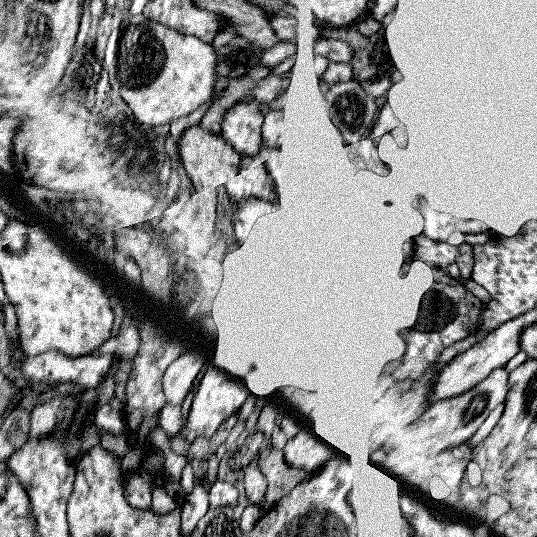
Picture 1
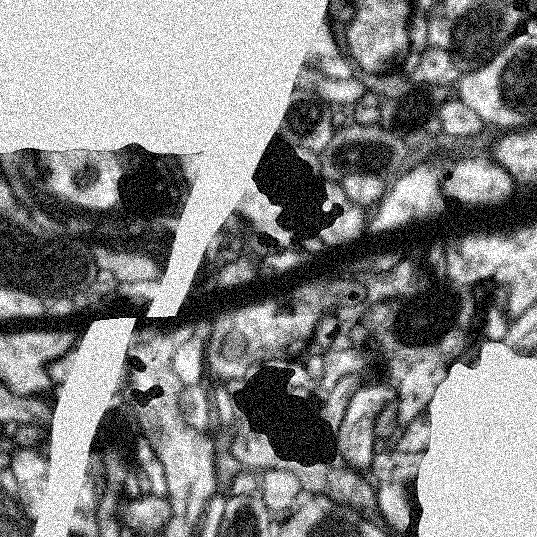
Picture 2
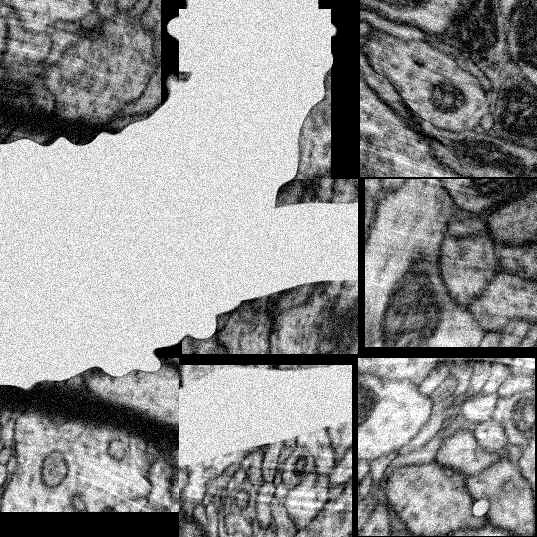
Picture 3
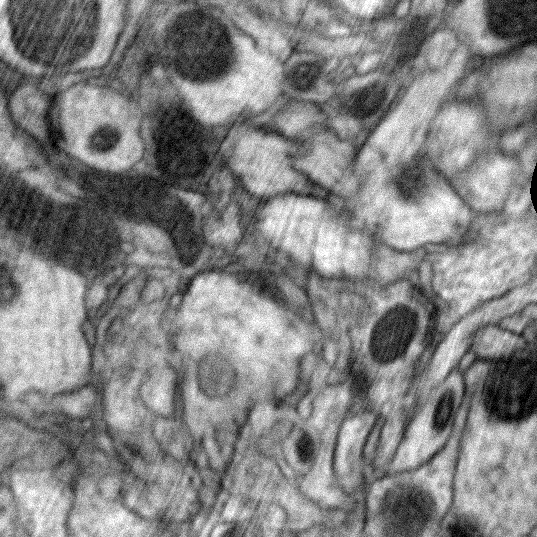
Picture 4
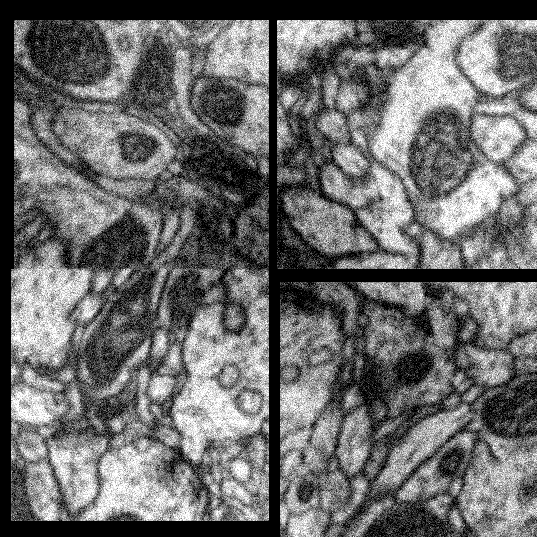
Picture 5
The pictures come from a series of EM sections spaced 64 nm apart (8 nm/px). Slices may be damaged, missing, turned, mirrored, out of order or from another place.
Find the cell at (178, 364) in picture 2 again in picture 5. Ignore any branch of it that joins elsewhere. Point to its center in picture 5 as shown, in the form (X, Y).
(162, 387)

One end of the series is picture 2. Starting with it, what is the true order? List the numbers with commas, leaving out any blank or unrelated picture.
2, 4, 1, 3, 5

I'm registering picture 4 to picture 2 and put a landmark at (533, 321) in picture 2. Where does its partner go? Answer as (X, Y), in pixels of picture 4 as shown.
(477, 315)

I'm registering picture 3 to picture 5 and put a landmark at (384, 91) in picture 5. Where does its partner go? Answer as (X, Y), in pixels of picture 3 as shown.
(377, 210)

